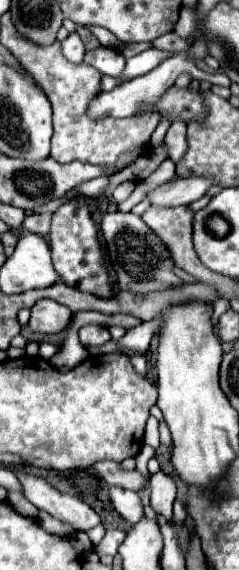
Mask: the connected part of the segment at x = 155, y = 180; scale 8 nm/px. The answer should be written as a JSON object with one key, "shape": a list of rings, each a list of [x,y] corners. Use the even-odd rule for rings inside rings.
{"shape":[[[165,159],[165,161],[161,163],[161,167],[157,167],[155,173],[151,173],[147,179],[143,179],[143,181],[137,183],[135,191],[121,203],[121,211],[131,211],[131,209],[147,195],[147,191],[157,189],[159,185],[167,183],[167,181],[173,179],[173,177],[175,177],[175,163],[173,163],[171,159]]]}

